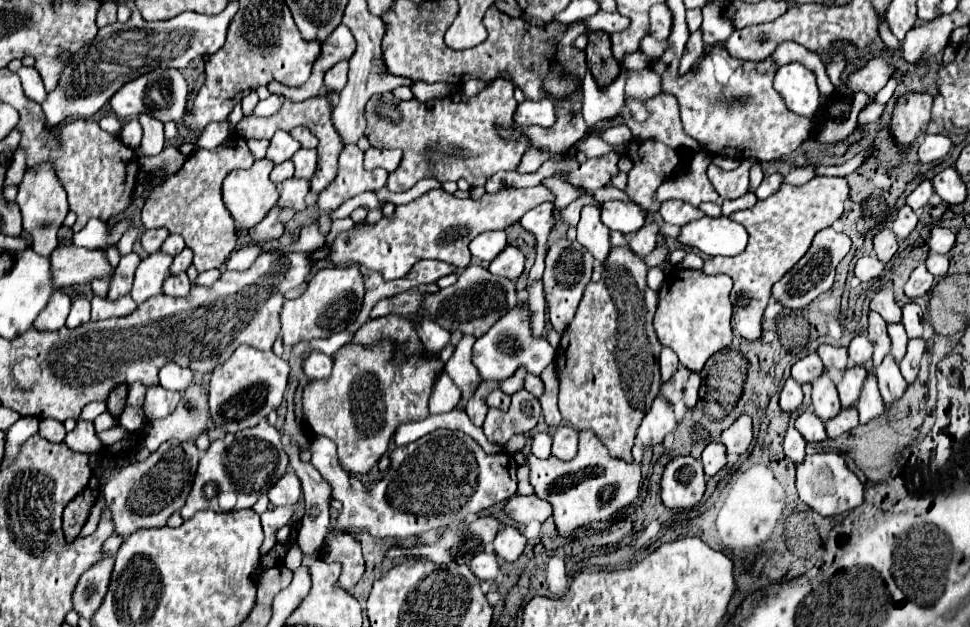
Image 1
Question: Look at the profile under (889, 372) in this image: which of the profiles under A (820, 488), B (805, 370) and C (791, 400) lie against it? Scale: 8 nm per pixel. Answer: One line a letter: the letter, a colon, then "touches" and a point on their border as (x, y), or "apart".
A: apart
B: apart
C: apart

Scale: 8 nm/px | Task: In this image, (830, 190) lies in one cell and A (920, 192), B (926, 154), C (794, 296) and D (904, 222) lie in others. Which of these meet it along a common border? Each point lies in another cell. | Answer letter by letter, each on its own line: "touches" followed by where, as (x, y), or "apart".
A: apart
B: apart
C: touches (799, 259)
D: apart

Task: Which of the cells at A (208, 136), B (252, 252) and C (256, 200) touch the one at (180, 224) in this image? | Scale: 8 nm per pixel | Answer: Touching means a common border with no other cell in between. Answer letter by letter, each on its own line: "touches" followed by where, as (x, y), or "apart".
A: touches (219, 145)
B: touches (229, 255)
C: touches (222, 194)

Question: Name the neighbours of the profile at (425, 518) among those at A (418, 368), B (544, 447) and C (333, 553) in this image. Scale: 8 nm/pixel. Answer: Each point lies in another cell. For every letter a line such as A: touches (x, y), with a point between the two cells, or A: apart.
A: touches (335, 452)
B: apart
C: touches (344, 531)

